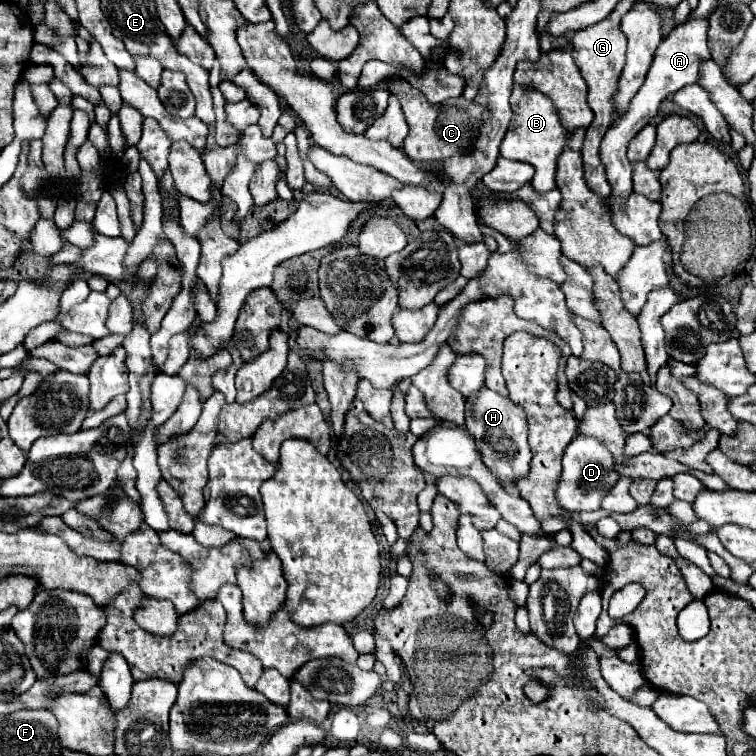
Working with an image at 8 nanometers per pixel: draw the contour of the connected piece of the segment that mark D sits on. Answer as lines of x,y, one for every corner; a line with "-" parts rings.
578,434
564,450
562,478
556,492
556,500
564,510
574,512
574,514
582,510
598,510
600,502
604,500
604,494
612,490
618,478
620,478
620,472
614,468
614,458
610,450
604,444
600,444
600,440

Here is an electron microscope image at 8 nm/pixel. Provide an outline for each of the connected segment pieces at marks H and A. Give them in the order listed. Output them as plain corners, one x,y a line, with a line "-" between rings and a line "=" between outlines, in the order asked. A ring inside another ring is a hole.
482,388
470,400
472,416
466,420
466,430
474,436
478,452
484,456
482,462
492,470
500,482
514,482
518,476
528,474
532,452
528,446
528,418
518,404
508,396
496,394
494,390
=
690,20
690,22
676,26
658,46
654,60
652,60
652,66
646,74
646,80
644,80
642,88
638,90
638,94
628,104
628,110
614,116
612,126
608,128
608,132
602,138
602,150
600,150
600,160
606,166
608,182
612,186
610,198
612,196
628,196
632,192
632,164
626,158
628,142
650,122
652,116
658,114
660,102
666,96
674,94
676,90
684,88
686,84
698,82
700,66
706,60
710,60
710,50
706,46
706,30
708,30
708,20

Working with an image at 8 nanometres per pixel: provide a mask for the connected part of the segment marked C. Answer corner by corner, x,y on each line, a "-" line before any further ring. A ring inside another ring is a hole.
394,80
390,84
390,92
398,96
402,104
402,112
408,122
408,136
402,144
404,154
414,162
444,162
452,156
464,156
472,152
476,144
478,130
482,126
482,106
474,101
468,101
463,96
450,98
446,104
430,104
420,90
410,86
406,80

